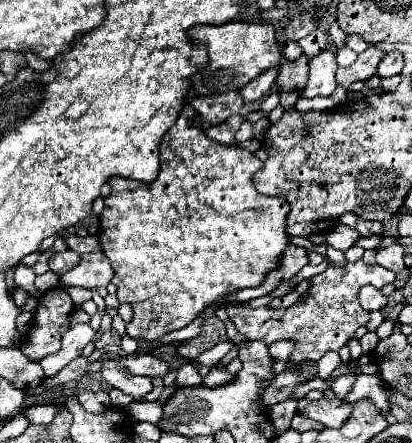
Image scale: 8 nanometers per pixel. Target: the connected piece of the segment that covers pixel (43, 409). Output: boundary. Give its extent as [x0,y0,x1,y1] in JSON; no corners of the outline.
[22,405,56,423]

